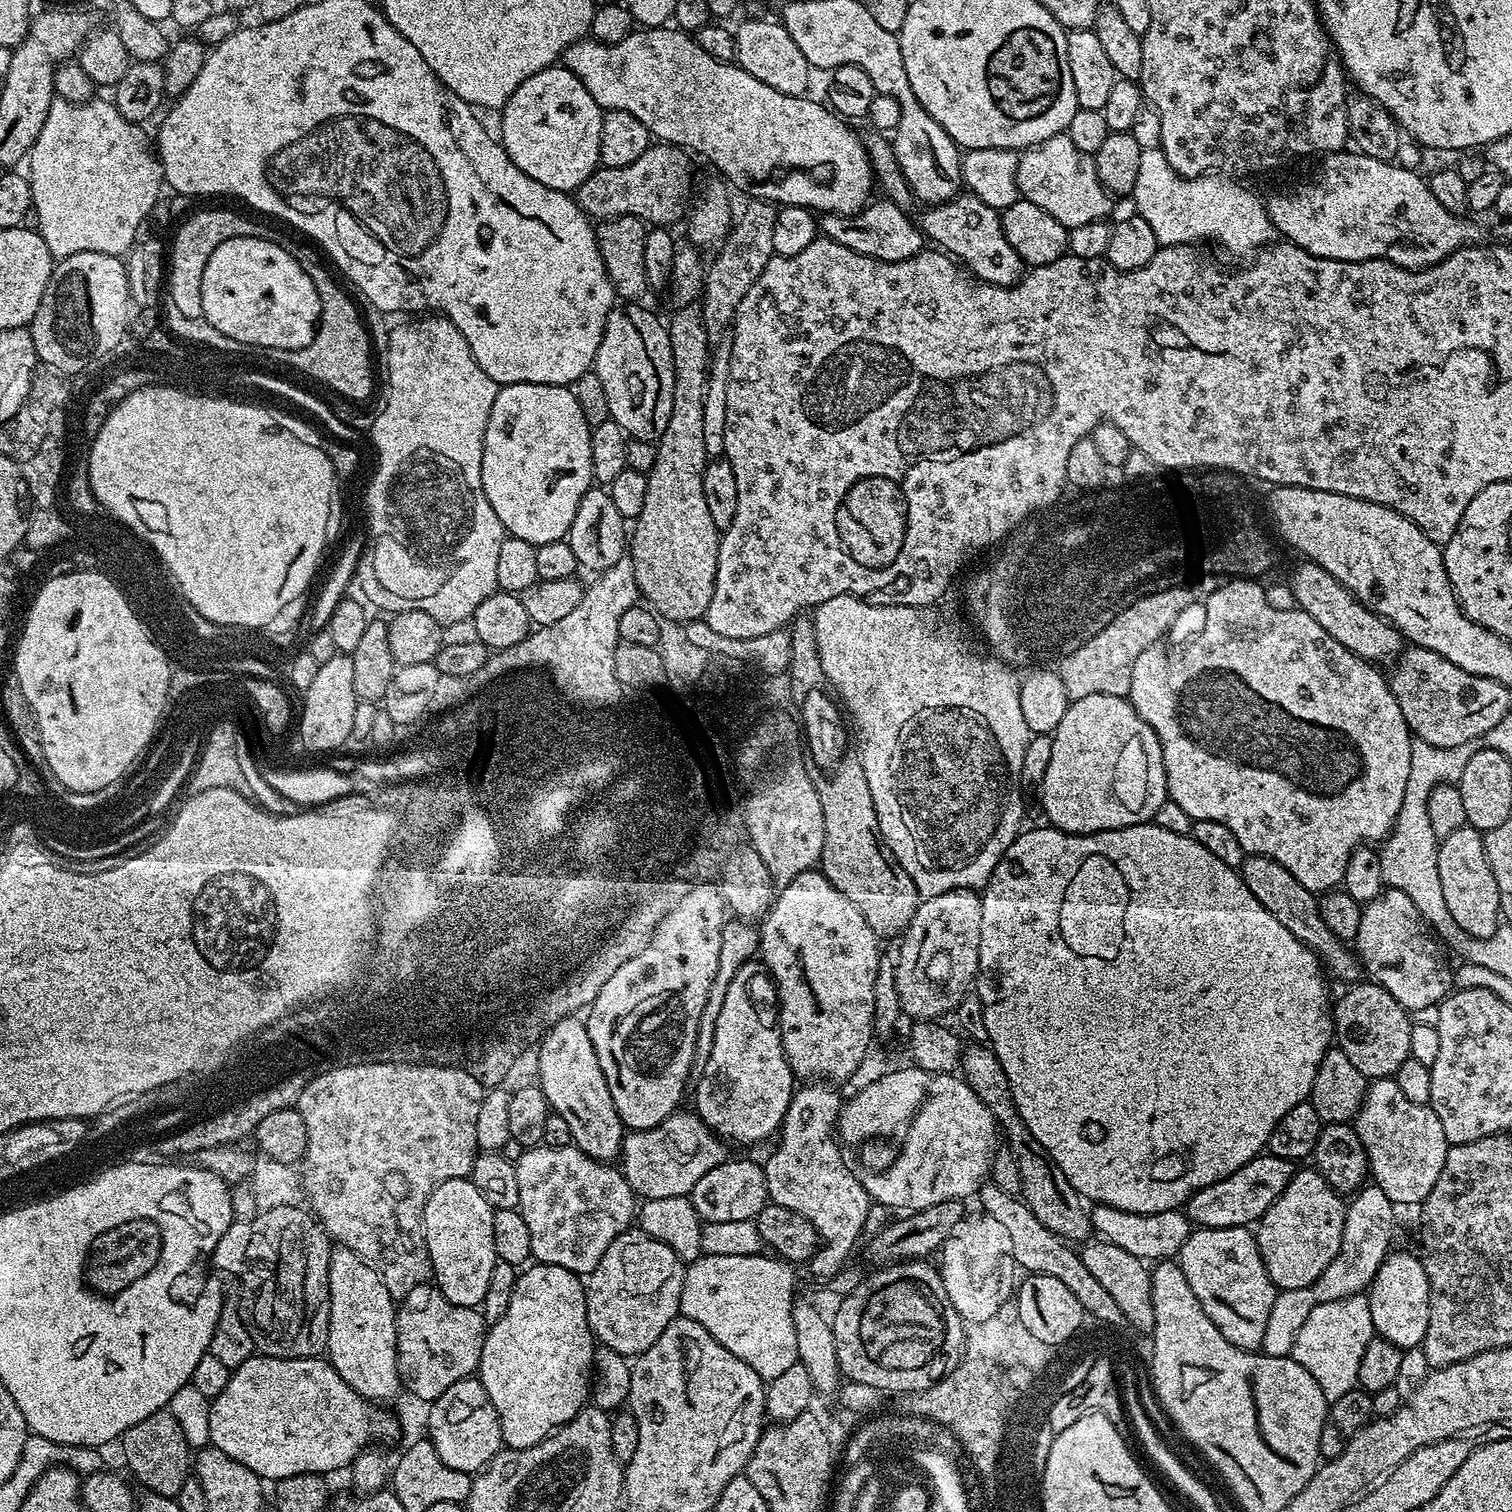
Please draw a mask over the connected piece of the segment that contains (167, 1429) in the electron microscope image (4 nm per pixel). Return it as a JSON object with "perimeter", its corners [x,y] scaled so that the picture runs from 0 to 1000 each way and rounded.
{"perimeter":[[[106,933],[99,935],[99,938],[94,938],[94,940],[89,940],[86,946],[83,946],[78,953],[78,957],[82,960],[82,966],[90,979],[99,987],[104,987],[105,989],[116,990],[120,985],[120,980],[126,978],[126,956],[122,950],[122,943],[118,936],[114,933]]]}

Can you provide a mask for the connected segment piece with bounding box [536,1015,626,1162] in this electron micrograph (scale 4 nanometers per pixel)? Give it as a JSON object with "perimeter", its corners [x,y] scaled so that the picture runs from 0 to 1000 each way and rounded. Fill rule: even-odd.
{"perimeter":[[[380,671],[374,673],[357,688],[357,699],[354,701],[354,706],[357,708],[356,718],[361,724],[363,733],[374,739],[380,759],[394,767],[405,769],[410,764],[414,747],[406,731],[406,726],[403,726],[403,718],[401,718],[398,705],[396,705],[396,697],[393,697],[389,678],[382,674]]]}

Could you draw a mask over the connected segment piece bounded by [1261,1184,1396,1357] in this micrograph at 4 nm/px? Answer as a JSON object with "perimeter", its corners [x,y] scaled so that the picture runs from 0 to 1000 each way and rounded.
{"perimeter":[[[909,783],[903,784],[894,793],[890,800],[888,821],[886,823],[882,835],[880,835],[877,840],[866,851],[859,853],[851,852],[845,855],[834,889],[837,896],[840,897],[854,896],[856,885],[869,864],[874,861],[886,860],[888,858],[901,855],[907,849],[913,835],[918,830],[919,825],[919,823],[915,823],[915,820],[919,817],[919,810],[923,801],[921,795]]]}

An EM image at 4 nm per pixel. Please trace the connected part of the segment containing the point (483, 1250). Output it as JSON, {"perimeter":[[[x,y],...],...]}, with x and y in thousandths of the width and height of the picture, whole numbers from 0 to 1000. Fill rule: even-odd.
{"perimeter":[[[310,779],[292,782],[282,795],[280,821],[286,835],[286,847],[300,864],[317,865],[320,862],[324,842],[329,835],[325,803],[326,800]]]}

